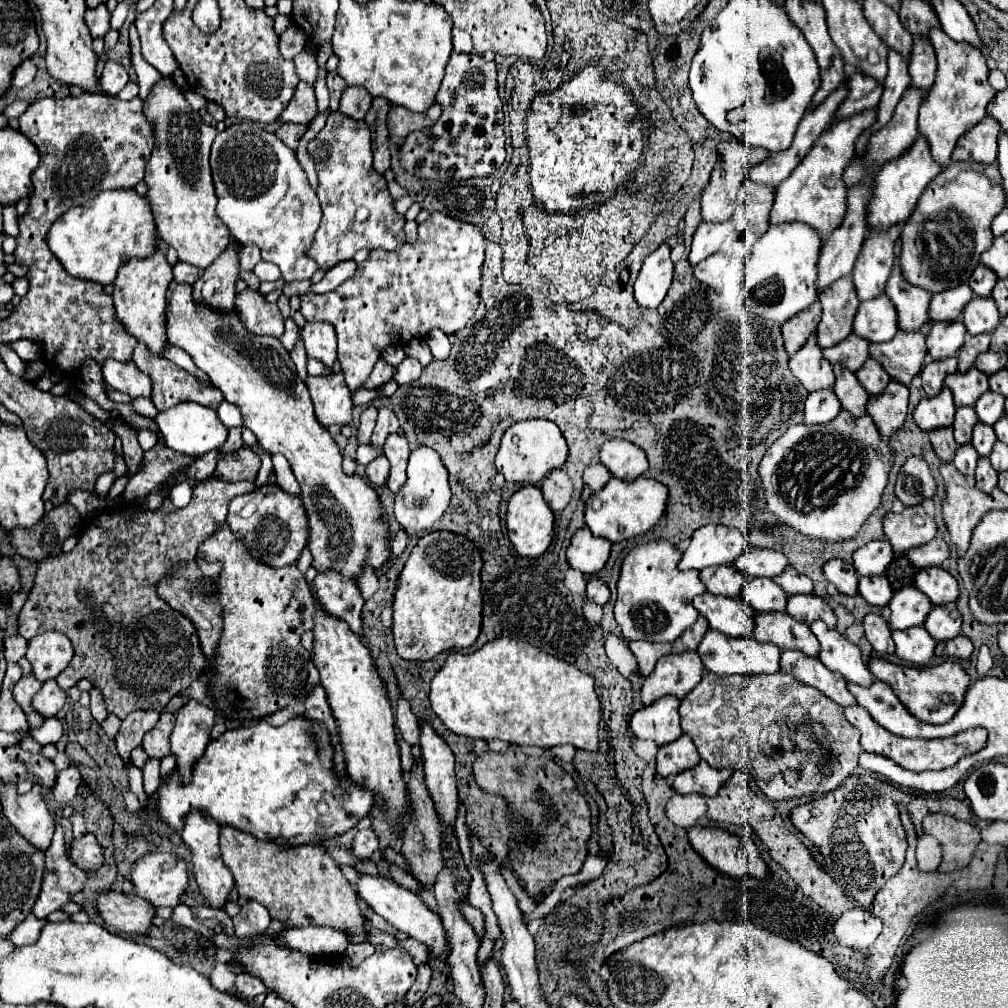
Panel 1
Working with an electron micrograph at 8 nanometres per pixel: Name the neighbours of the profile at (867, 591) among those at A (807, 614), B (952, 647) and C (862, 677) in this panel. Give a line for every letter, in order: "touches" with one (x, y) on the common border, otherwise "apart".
A: apart
B: apart
C: apart

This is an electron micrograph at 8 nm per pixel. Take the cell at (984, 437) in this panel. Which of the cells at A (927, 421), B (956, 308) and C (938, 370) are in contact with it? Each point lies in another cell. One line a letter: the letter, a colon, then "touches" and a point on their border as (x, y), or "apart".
A: apart
B: apart
C: apart

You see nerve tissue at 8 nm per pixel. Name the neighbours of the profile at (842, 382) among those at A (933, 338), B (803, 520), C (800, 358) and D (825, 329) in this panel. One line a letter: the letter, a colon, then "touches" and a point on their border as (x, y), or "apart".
A: apart
B: touches (851, 415)
C: touches (834, 377)
D: apart

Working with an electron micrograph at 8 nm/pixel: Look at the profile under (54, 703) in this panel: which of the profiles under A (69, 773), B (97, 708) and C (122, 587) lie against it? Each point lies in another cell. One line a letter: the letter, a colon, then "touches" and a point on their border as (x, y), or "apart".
A: apart
B: apart
C: touches (58, 685)

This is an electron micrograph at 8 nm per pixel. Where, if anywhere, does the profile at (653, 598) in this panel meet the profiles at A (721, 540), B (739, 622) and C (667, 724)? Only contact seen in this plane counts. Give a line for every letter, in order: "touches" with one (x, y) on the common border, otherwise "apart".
A: touches (685, 570)
B: touches (693, 603)
C: apart

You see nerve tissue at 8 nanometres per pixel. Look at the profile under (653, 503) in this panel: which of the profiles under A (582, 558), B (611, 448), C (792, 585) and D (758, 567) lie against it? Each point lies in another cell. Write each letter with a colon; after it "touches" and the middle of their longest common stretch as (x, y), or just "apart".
A: touches (598, 536)
B: touches (626, 480)
C: apart
D: apart

